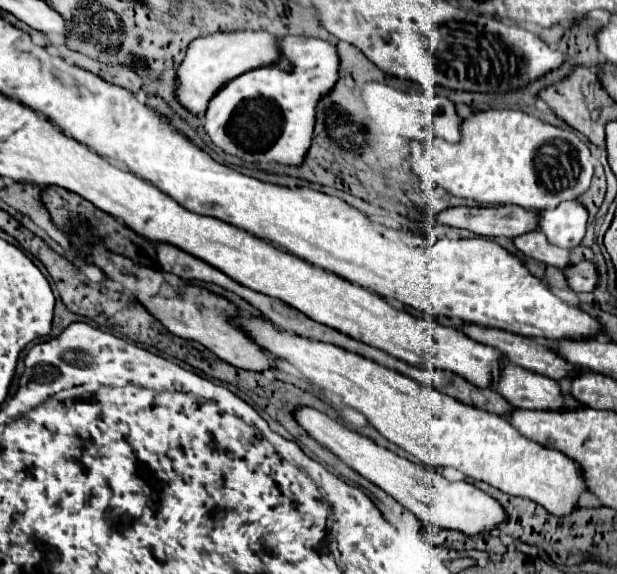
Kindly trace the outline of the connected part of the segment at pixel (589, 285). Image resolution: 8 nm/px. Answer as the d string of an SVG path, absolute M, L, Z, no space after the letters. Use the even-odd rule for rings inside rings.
M581 261L581 263L575 263L571 265L569 269L565 269L567 273L567 281L569 281L569 287L573 291L587 291L587 293L593 293L599 285L599 273L597 273L597 267L591 263L591 261Z

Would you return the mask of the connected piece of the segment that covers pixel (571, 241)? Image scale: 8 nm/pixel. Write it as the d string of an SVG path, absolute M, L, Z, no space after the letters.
M565 201L553 211L539 211L539 217L541 217L539 227L551 243L569 249L581 245L587 225L587 211L581 203Z

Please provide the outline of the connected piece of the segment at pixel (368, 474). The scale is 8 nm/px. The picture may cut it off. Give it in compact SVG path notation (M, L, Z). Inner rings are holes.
M299 407L295 411L295 419L313 439L319 439L323 447L333 451L343 463L381 487L385 493L389 493L395 501L415 513L423 523L431 523L441 529L461 531L465 535L487 535L491 529L507 521L507 513L503 511L501 503L471 483L447 481L443 475L427 469L425 465L411 463L391 453L389 449L379 447L375 441L343 427L341 423L329 419L325 413L313 407Z

